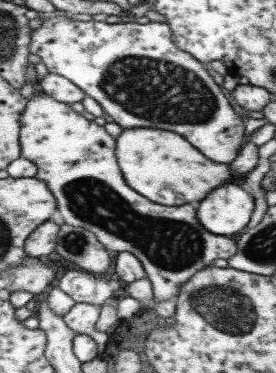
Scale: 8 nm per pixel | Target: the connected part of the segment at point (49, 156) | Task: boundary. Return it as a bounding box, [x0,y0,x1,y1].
[19,92,237,301]

